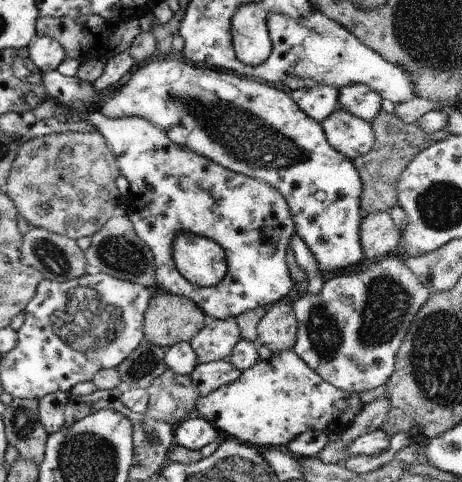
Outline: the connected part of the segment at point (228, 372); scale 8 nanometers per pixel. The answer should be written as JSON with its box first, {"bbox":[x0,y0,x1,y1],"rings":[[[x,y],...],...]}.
{"bbox":[189,359,241,396],"rings":[[[224,359],[211,363],[198,363],[189,375],[200,396],[208,396],[218,388],[238,380],[241,372],[238,368],[234,368],[230,361]]]}

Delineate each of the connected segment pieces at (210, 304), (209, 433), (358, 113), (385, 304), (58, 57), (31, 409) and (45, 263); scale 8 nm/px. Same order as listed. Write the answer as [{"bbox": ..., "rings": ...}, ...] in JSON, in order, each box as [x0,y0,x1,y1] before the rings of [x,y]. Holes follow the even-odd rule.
[{"bbox":[88,110,295,320],"rings":[[[92,110],[88,113],[88,121],[96,132],[104,136],[107,144],[111,145],[116,162],[120,165],[120,172],[124,174],[123,178],[128,180],[129,189],[124,197],[127,206],[125,215],[134,222],[140,240],[143,240],[155,255],[156,285],[153,292],[160,290],[192,300],[206,314],[208,320],[235,318],[243,312],[258,307],[269,307],[286,298],[295,285],[285,260],[287,248],[295,235],[295,221],[290,205],[284,200],[279,189],[256,178],[232,172],[208,157],[181,147],[164,129],[144,118],[108,118],[99,110]],[[180,232],[215,240],[224,248],[224,252],[227,252],[227,275],[220,284],[202,289],[194,286],[179,272],[174,254],[176,236],[180,236]]]},{"bbox":[174,414,222,451],"rings":[[[197,414],[182,424],[174,427],[174,440],[176,445],[188,450],[200,451],[202,446],[210,442],[220,442],[222,435],[216,430],[211,421]]]},{"bbox":[338,84,383,122],"rings":[[[355,84],[338,89],[340,110],[348,110],[360,120],[372,122],[381,111],[380,102],[383,97],[364,84]]]},{"bbox":[291,256,430,392],"rings":[[[400,256],[377,259],[375,263],[366,262],[356,274],[342,273],[324,282],[320,294],[306,292],[298,296],[291,306],[298,318],[298,339],[292,350],[308,365],[315,369],[324,380],[348,390],[362,392],[383,386],[391,378],[396,364],[396,353],[422,304],[426,303],[430,292],[418,280],[416,274],[404,264]]]},{"bbox":[28,34,67,74],"rings":[[[46,34],[36,35],[30,41],[28,52],[43,74],[56,70],[60,62],[67,58],[66,49],[63,45]]]},{"bbox":[3,398,47,466],"rings":[[[13,398],[3,412],[6,438],[22,458],[30,458],[39,466],[44,460],[47,430],[40,422],[39,399]]]},{"bbox":[20,224,89,282],"rings":[[[32,224],[28,227],[29,231],[21,234],[22,247],[20,252],[22,253],[23,263],[35,268],[38,272],[43,272],[46,280],[56,280],[56,282],[74,280],[89,269],[84,253],[74,239],[48,232],[48,230],[32,226]]]}]

